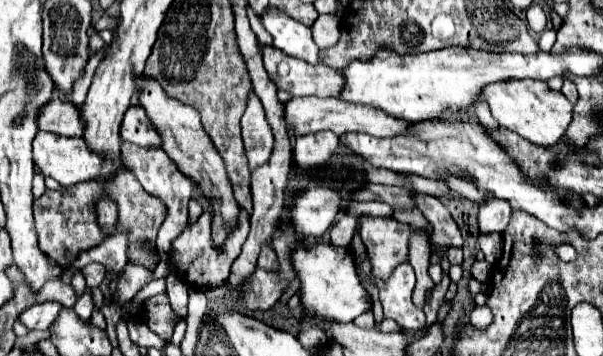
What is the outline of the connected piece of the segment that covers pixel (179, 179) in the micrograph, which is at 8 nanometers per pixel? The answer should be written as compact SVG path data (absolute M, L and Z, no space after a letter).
M124 141L122 143L122 161L126 163L126 169L138 177L138 181L144 189L150 195L162 199L162 203L166 205L166 219L162 221L162 227L158 229L158 237L156 237L156 249L160 253L160 259L166 261L172 239L178 237L180 231L186 227L188 201L192 197L196 183L190 181L186 175L182 175L182 171L178 171L176 163L170 157L166 157L166 153L160 147L134 147L132 143Z

